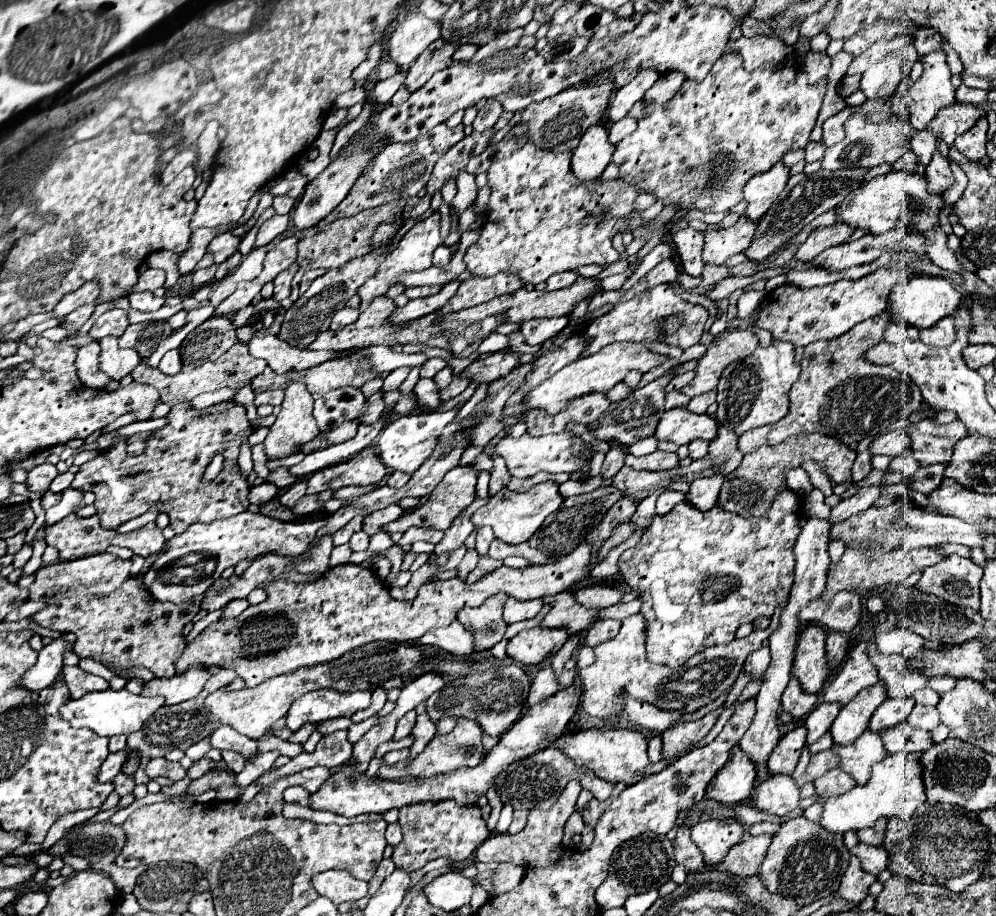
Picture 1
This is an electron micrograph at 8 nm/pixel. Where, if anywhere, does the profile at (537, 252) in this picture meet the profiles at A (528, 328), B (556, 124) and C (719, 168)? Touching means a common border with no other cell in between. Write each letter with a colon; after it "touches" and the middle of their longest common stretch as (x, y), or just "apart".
A: apart
B: touches (547, 149)
C: touches (631, 182)

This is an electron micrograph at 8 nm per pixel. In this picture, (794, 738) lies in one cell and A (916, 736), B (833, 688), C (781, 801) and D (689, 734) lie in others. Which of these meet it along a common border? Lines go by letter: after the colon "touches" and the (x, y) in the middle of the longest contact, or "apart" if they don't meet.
A: apart
B: apart
C: touches (780, 773)
D: apart

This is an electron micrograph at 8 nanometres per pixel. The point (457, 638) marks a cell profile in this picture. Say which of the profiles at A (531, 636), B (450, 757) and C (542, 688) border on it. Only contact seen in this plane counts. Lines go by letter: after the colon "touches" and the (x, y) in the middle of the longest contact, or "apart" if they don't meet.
A: apart
B: apart
C: apart

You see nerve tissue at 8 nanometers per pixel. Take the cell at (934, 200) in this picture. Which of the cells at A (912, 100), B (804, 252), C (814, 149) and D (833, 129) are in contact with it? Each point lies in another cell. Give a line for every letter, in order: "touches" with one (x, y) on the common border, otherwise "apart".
A: apart
B: touches (847, 224)
C: apart
D: apart

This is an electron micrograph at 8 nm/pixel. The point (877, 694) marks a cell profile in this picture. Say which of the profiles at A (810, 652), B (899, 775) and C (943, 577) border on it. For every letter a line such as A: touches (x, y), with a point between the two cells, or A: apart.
A: apart
B: apart
C: apart

